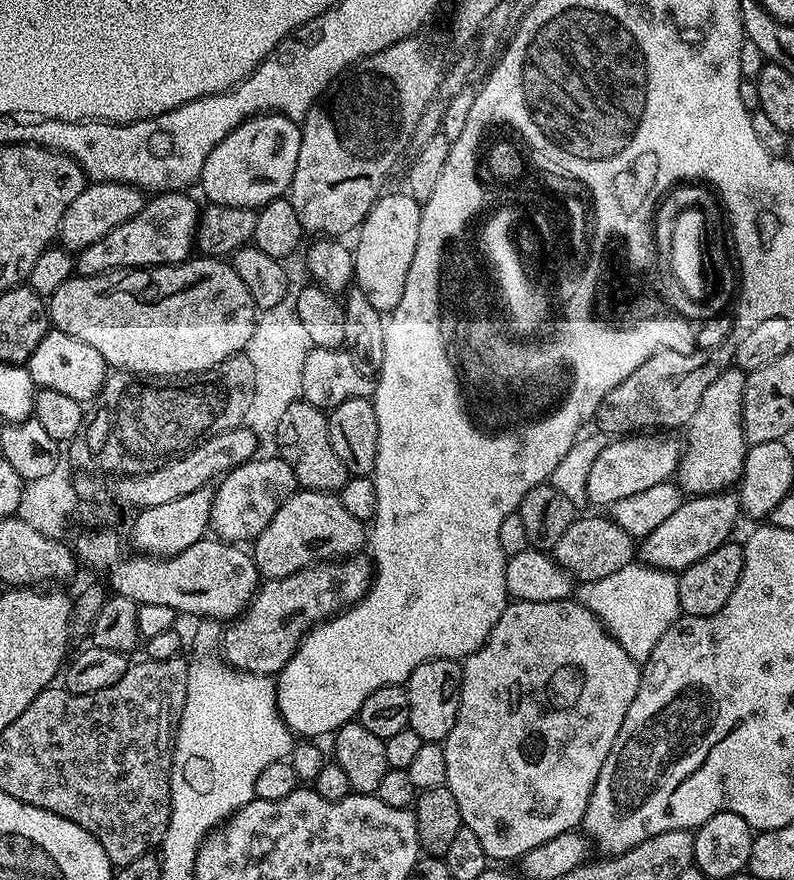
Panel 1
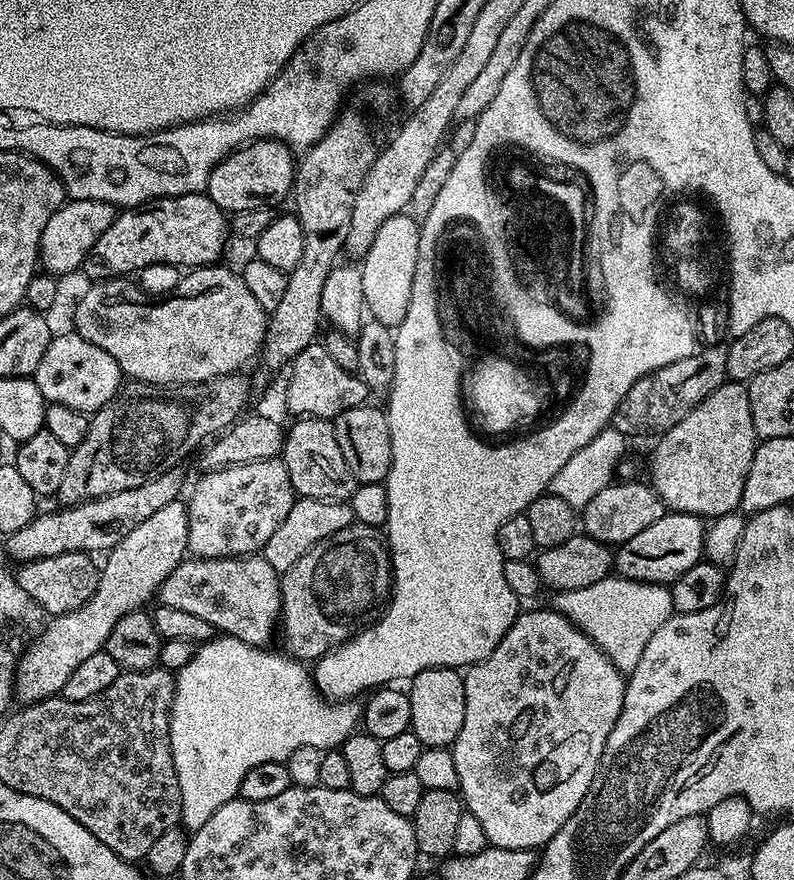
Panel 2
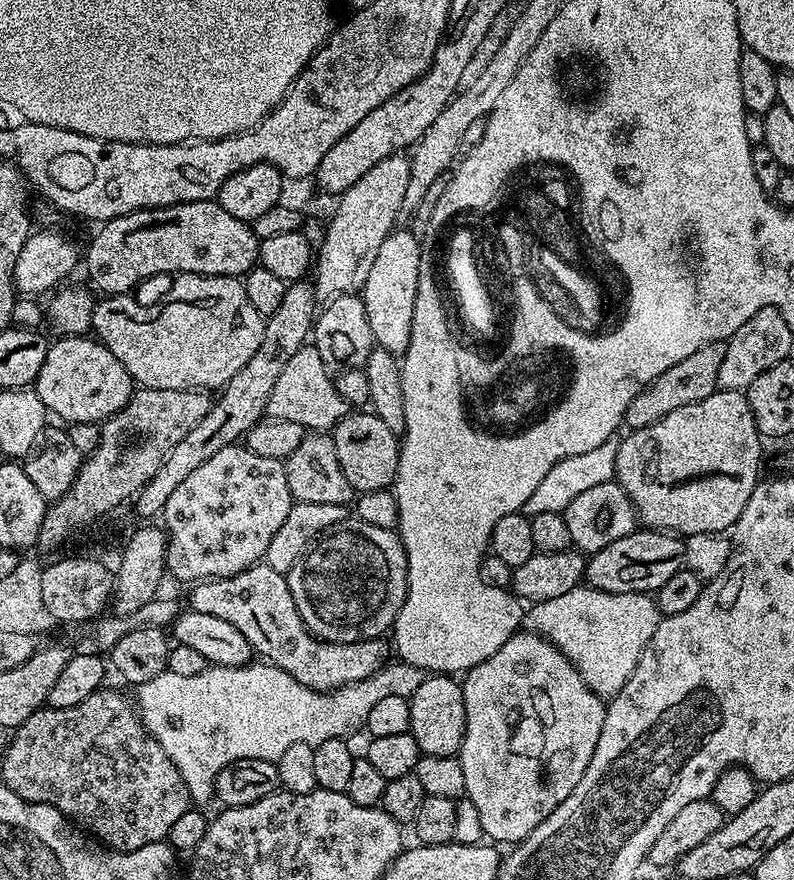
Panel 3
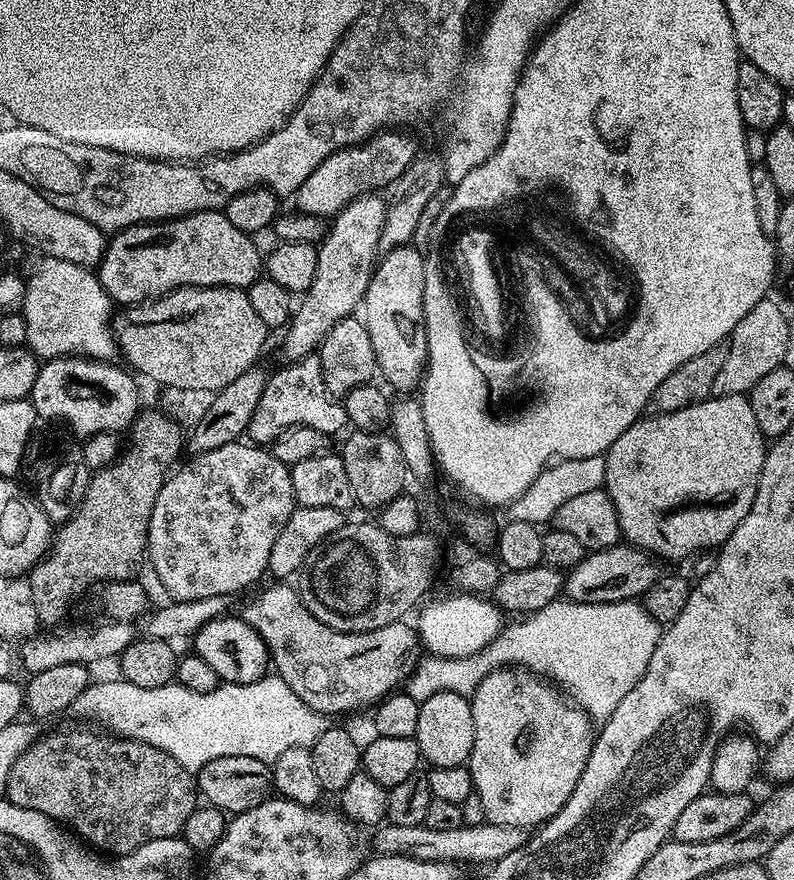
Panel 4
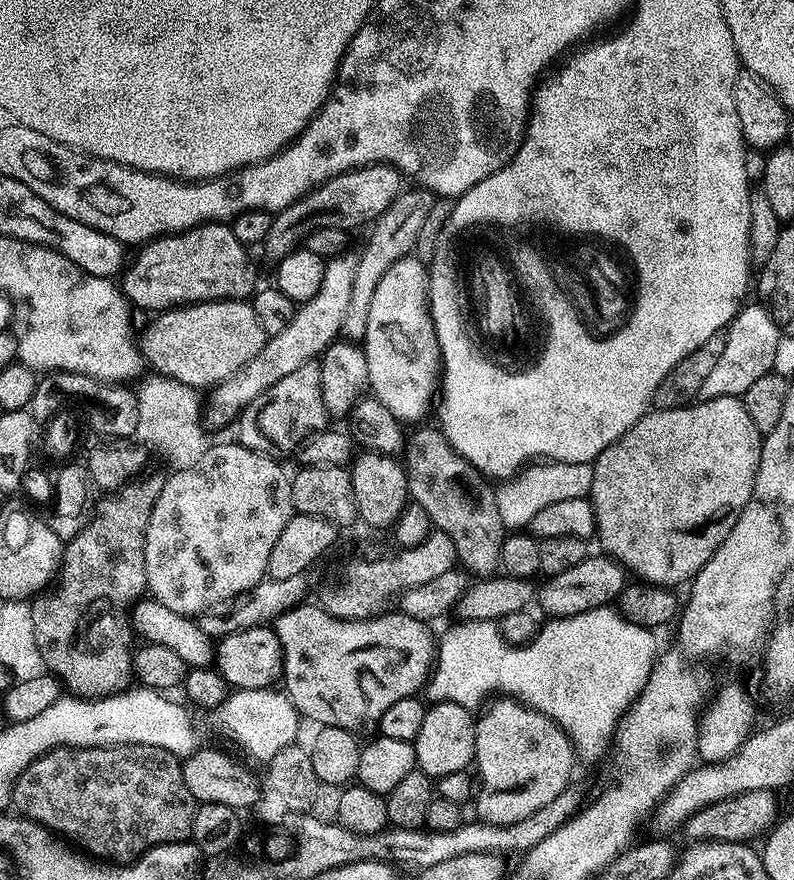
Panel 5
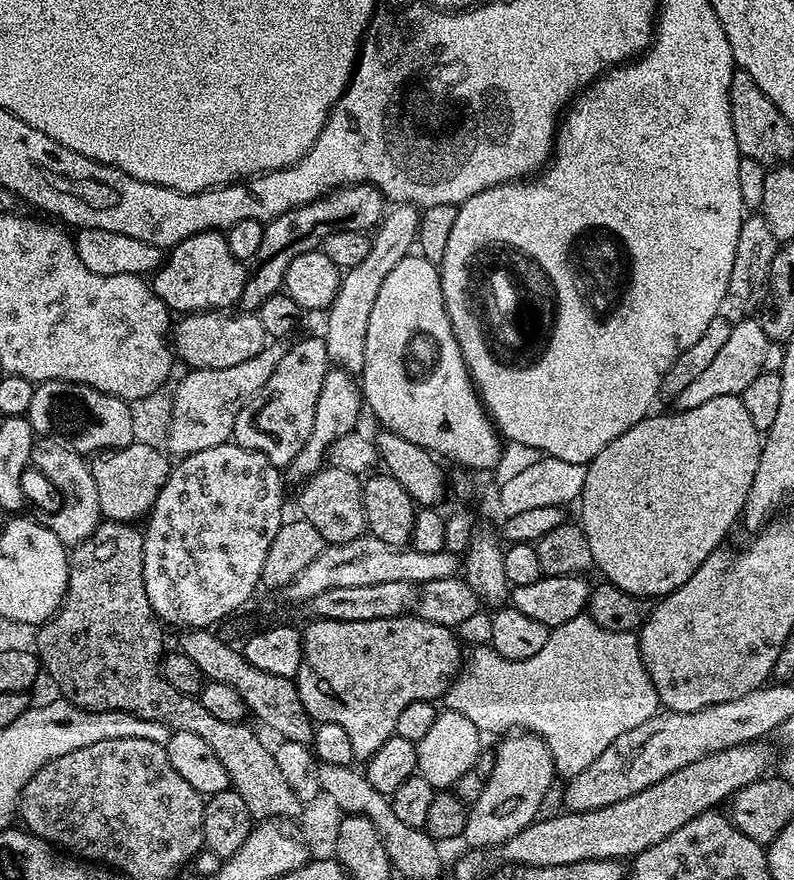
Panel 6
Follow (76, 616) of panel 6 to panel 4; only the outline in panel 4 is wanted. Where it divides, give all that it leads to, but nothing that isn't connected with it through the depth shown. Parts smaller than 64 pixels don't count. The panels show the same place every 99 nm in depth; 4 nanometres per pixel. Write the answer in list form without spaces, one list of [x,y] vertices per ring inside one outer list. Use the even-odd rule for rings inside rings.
[[[141,411],[132,421],[126,447],[114,463],[99,469],[89,479],[80,509],[55,529],[47,556],[30,573],[41,625],[59,625],[72,599],[91,584],[100,586],[113,580],[130,580],[137,575],[136,567],[146,560],[154,502],[173,471],[180,451],[186,448],[186,432],[184,434],[180,426],[181,421],[175,415]]]

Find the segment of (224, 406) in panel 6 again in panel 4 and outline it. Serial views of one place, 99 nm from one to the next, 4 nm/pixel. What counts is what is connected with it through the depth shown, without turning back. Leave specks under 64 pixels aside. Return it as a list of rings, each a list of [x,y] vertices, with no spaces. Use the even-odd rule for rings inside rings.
[[[380,194],[360,196],[331,221],[328,236],[316,250],[318,270],[314,274],[314,282],[301,299],[304,301],[301,304],[299,301],[290,327],[283,333],[285,361],[301,360],[304,356],[313,355],[326,333],[363,305],[368,283],[382,252],[380,239],[388,213],[388,204],[382,197]]]

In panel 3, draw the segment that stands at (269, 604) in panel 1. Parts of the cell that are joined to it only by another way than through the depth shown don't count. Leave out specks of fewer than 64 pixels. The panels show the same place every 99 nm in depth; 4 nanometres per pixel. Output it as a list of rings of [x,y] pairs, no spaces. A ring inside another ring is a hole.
[[[355,518],[336,524],[317,536],[286,575],[302,622],[312,631],[312,635],[331,644],[353,644],[359,640],[383,637],[384,631],[395,625],[396,615],[402,610],[408,593],[408,559],[399,535],[393,529],[370,526],[370,522]]]

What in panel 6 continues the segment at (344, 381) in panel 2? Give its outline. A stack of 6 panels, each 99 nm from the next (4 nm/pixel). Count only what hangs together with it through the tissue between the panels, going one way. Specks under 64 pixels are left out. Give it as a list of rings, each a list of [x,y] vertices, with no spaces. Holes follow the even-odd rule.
[[[319,335],[308,336],[285,351],[282,362],[266,378],[262,390],[242,406],[234,422],[232,440],[246,450],[266,454],[278,469],[287,469],[289,462],[306,446],[310,430],[314,430],[314,409],[318,407],[318,393],[322,390],[322,378],[326,378],[330,361],[326,342]]]

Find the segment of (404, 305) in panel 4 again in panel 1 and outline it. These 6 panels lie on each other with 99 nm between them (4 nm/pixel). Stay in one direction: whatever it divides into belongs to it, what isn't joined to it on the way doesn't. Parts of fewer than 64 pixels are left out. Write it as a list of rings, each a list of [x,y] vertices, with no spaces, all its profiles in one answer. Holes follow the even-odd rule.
[[[403,191],[381,195],[368,211],[368,217],[358,229],[360,241],[354,244],[354,284],[370,298],[370,306],[381,310],[391,310],[398,306],[406,290],[406,274],[410,274],[410,262],[414,262],[414,250],[418,246],[418,226],[420,225],[421,204],[413,196]]]

